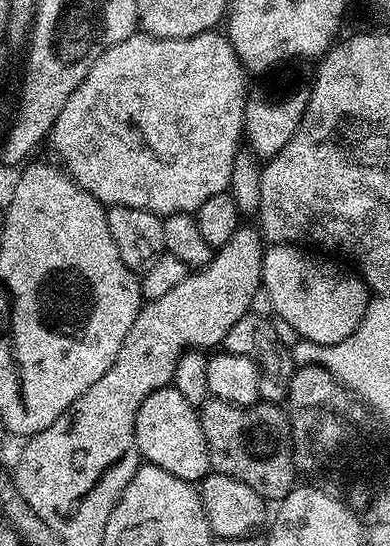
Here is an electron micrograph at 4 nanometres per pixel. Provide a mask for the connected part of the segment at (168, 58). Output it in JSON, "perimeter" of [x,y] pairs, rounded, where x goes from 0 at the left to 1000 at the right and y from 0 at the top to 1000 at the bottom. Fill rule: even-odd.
{"perimeter":[[[533,55],[510,66],[487,70],[390,70],[369,59],[344,59],[326,73],[305,73],[244,117],[233,117],[233,132],[182,168],[182,183],[162,190],[162,205],[151,205],[151,220],[141,220],[133,242],[126,244],[121,267],[146,280],[144,295],[154,299],[169,319],[177,319],[233,359],[251,363],[272,379],[323,377],[326,381],[367,381],[390,392],[495,392],[541,359],[572,355],[585,350],[592,330],[592,308],[603,300],[603,286],[613,273],[613,262],[623,253],[628,229],[628,165],[626,143],[633,130],[608,106],[603,88],[590,81],[585,68],[556,55]]]}

